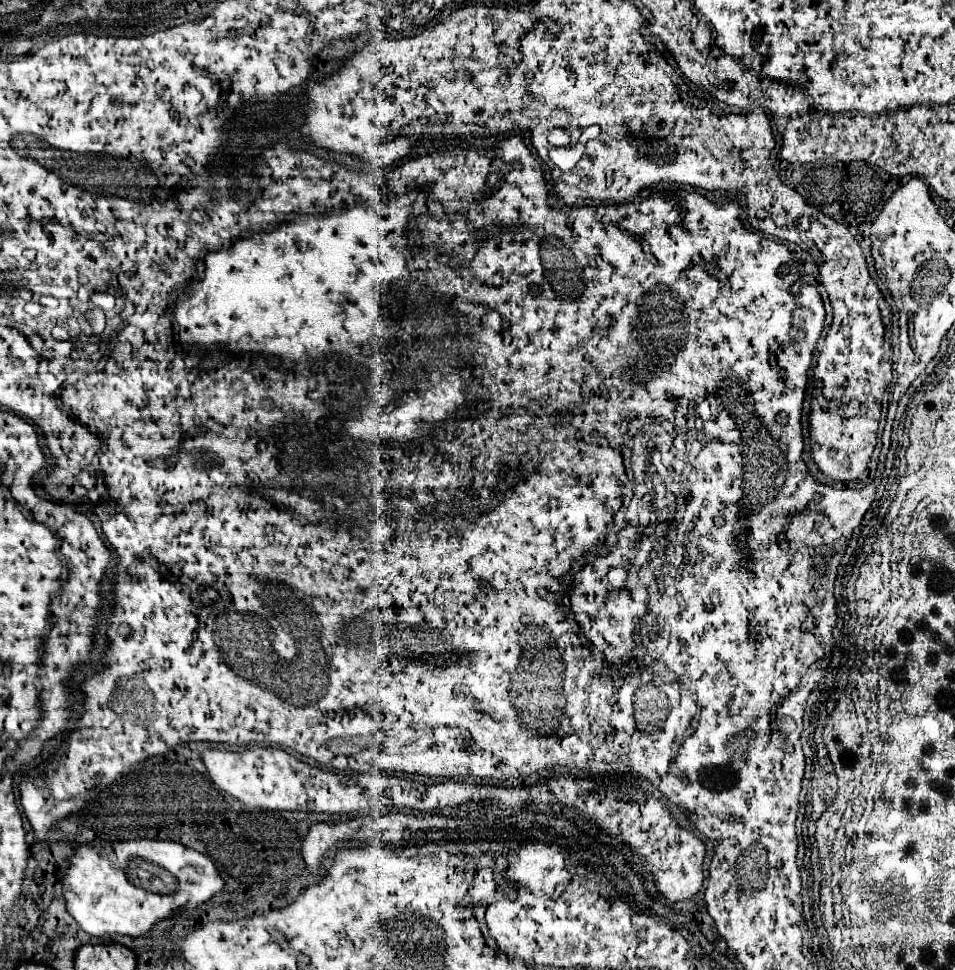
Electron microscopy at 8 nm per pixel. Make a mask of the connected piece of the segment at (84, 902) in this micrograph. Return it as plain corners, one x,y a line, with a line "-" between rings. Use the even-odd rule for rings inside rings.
96,838
87,846
81,846
73,858
71,866
63,872
63,890
67,900
69,914
79,922
79,926
91,936
149,936
149,932
165,918
179,908
195,908
211,900
215,894
223,892
225,882
215,868
215,864
177,842
167,840
133,840
133,842
115,842
105,848
105,841

